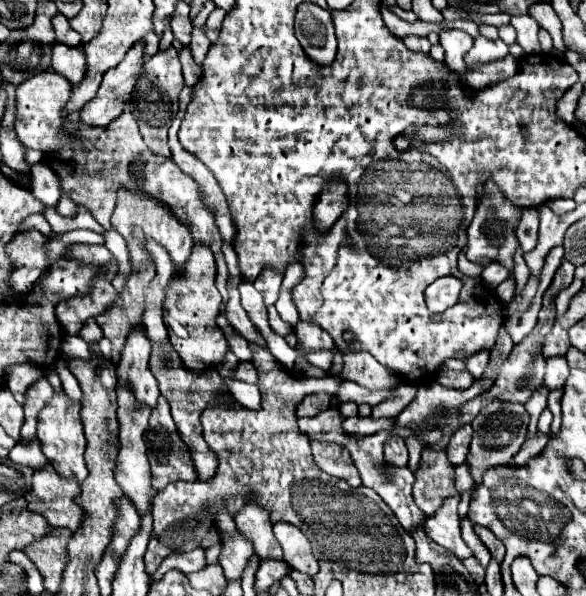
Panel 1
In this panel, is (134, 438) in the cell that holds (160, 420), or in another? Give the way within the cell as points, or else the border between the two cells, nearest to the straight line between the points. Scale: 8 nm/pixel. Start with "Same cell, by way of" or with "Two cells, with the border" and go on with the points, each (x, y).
Two cells, with the border (152, 409), (148, 430), (144, 434), (144, 442), (146, 443), (146, 456), (148, 457), (151, 470), (152, 488), (155, 488), (157, 491)

